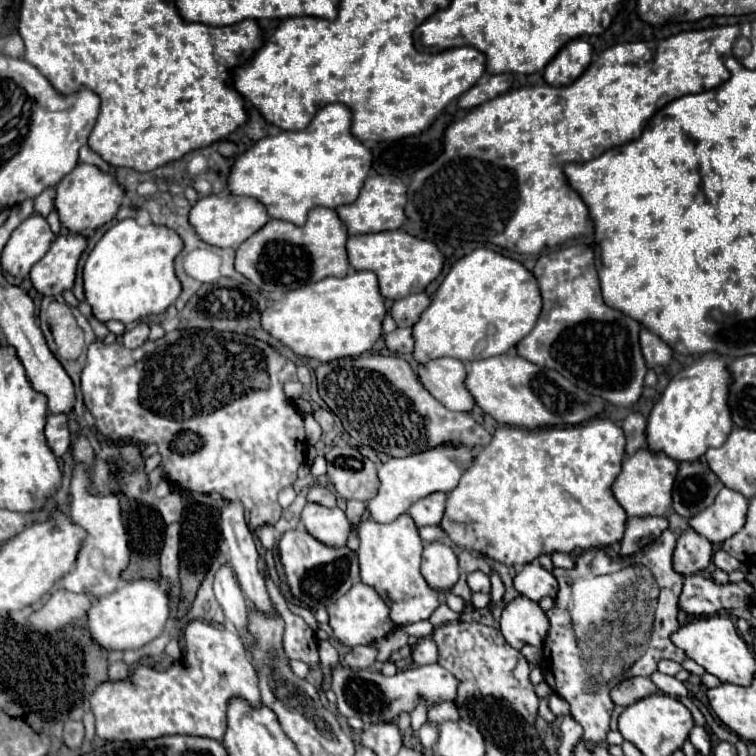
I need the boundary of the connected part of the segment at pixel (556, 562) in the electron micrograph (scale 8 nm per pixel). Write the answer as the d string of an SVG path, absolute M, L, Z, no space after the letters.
M555 552L551 554L553 558L553 566L555 568L565 568L565 570L571 570L575 566L575 560L569 556L569 554L561 554L561 552Z

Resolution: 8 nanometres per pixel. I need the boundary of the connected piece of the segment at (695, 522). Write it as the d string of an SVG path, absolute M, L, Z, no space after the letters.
M723 488L707 510L689 518L689 526L711 544L721 544L743 528L747 504L749 502L743 494Z

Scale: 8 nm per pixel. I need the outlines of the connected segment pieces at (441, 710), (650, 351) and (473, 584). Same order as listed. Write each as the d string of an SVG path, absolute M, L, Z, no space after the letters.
M443 702L443 704L437 704L437 706L431 706L429 708L429 722L433 724L443 724L447 720L459 720L459 712L457 708L453 706L453 702Z
M641 328L639 344L641 344L641 352L643 352L647 368L669 364L673 350L659 336L655 336L653 332L649 332L647 328Z
M471 572L471 574L467 574L467 586L471 588L471 592L483 592L483 594L491 592L489 576L483 574L483 572Z

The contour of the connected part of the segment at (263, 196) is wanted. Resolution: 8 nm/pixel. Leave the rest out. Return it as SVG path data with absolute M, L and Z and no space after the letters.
M345 104L323 106L305 130L265 136L237 156L227 178L227 190L255 198L271 218L293 222L295 226L305 224L311 208L337 208L355 202L371 170L371 152L351 136L349 128L351 112Z

